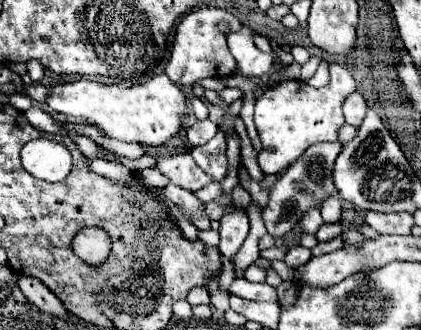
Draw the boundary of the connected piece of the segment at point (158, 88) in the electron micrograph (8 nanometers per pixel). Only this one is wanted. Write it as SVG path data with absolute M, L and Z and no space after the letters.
M156 73L140 85L100 83L90 77L82 77L78 81L52 87L48 107L64 115L90 117L90 121L100 125L110 137L124 137L124 141L136 141L140 145L164 145L180 131L190 111L184 91L174 85L166 73Z

